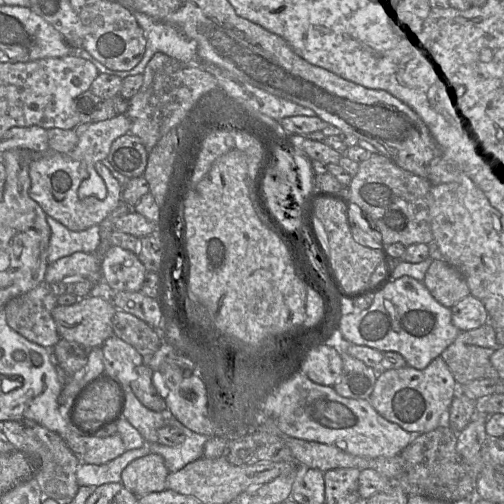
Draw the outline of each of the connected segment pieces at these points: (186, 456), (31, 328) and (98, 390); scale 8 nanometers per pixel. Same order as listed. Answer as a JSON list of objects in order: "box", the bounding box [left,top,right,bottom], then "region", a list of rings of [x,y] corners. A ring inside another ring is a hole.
[{"box":[150,413,210,473],"region":[[[171,413],[168,425],[180,429],[184,435],[184,442],[176,447],[164,446],[160,443],[150,443],[150,452],[163,457],[169,473],[177,472],[187,464],[203,457],[205,442],[210,438],[195,433],[186,428],[181,422],[174,418]]]},{"box":[4,282,60,347],"region":[[[45,282],[38,287],[12,298],[4,307],[8,326],[31,342],[43,347],[52,347],[58,342],[60,336],[52,316],[53,309],[57,306],[57,297],[52,293],[50,285]]]},{"box":[74,381,120,432],"region":[[[109,381],[91,382],[74,412],[74,424],[81,432],[96,432],[118,413],[120,392]]]}]

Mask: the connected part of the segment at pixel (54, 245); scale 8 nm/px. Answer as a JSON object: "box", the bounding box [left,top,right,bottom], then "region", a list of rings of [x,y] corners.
{"box":[46,215,100,264],"region":[[[48,215],[46,221],[51,229],[47,256],[49,264],[76,252],[96,253],[100,249],[99,225],[83,231],[71,231]]]}

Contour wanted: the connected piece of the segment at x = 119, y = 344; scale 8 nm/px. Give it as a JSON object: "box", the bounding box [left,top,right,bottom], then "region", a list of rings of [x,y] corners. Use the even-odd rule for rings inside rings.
{"box":[101,336,144,387],"region":[[[111,336],[101,346],[105,375],[114,377],[123,387],[137,378],[137,368],[144,357],[130,344],[117,336]]]}

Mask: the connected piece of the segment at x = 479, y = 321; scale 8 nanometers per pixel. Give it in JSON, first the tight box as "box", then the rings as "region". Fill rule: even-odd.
{"box":[451,294,489,331],"region":[[[469,294],[451,308],[451,320],[460,331],[476,329],[489,321],[484,304]]]}

